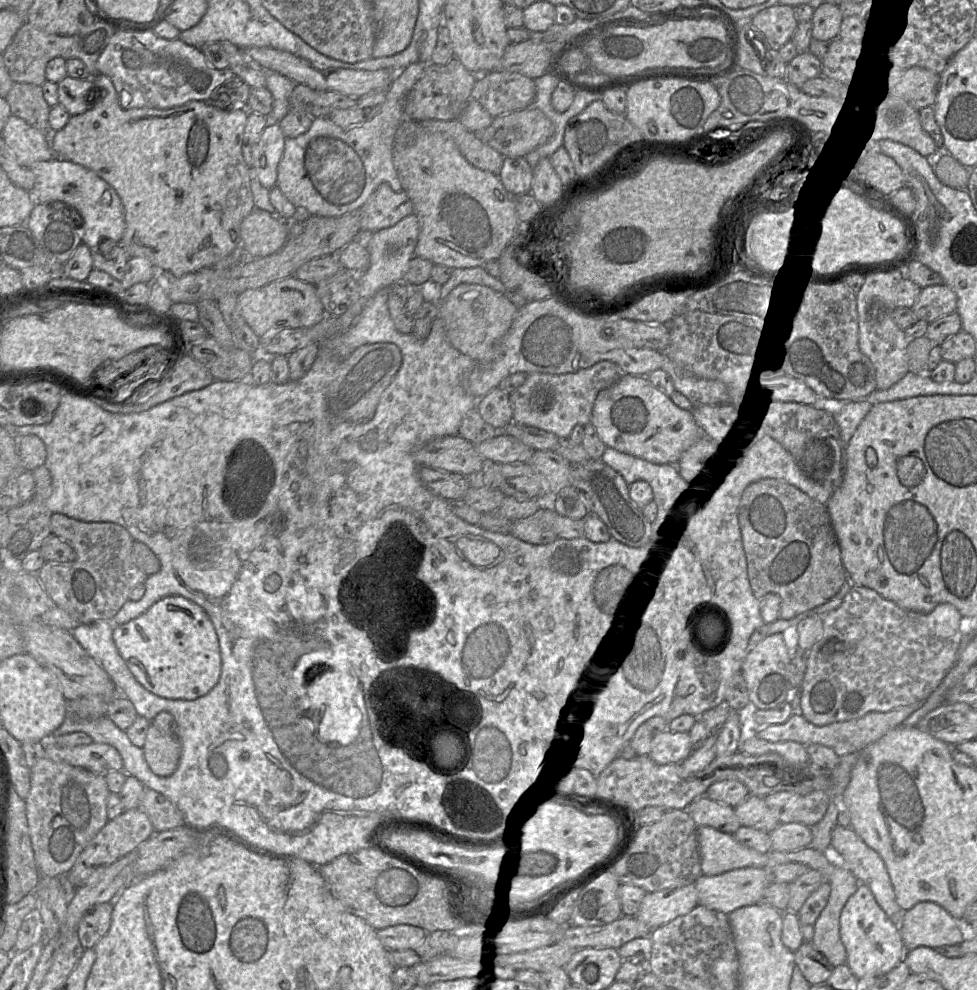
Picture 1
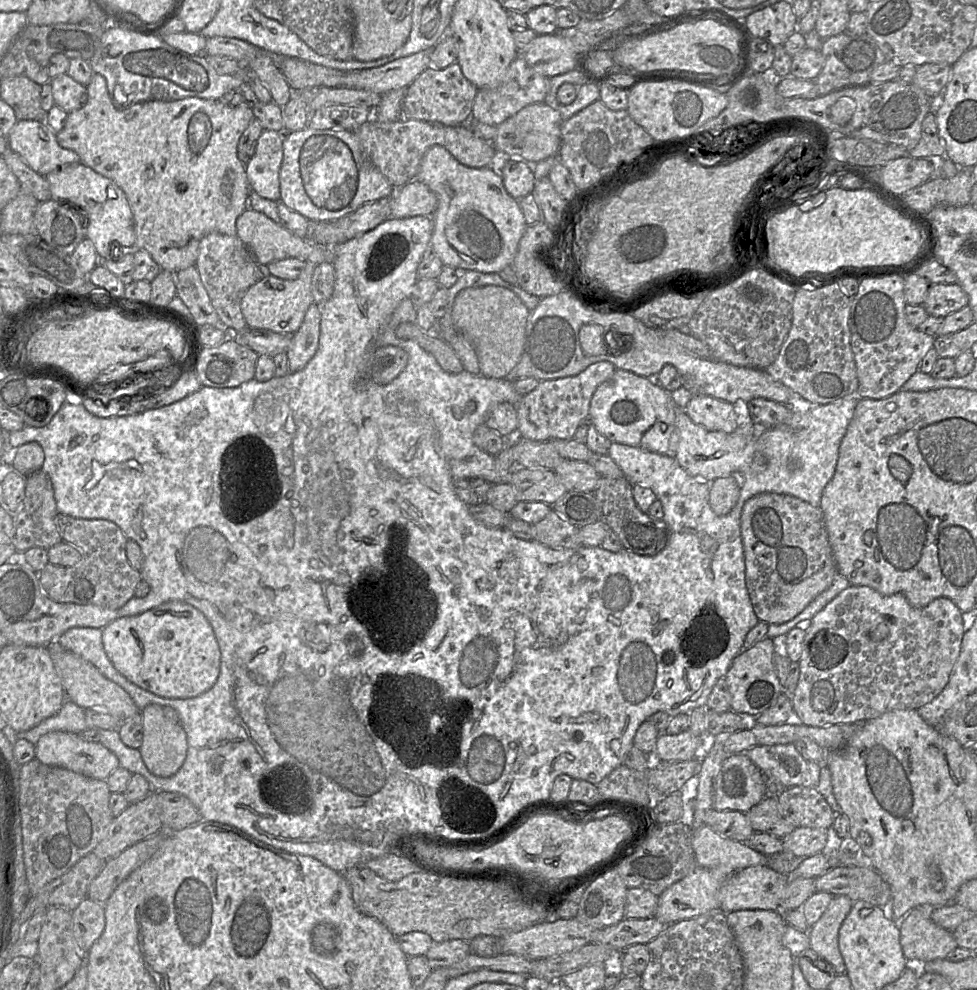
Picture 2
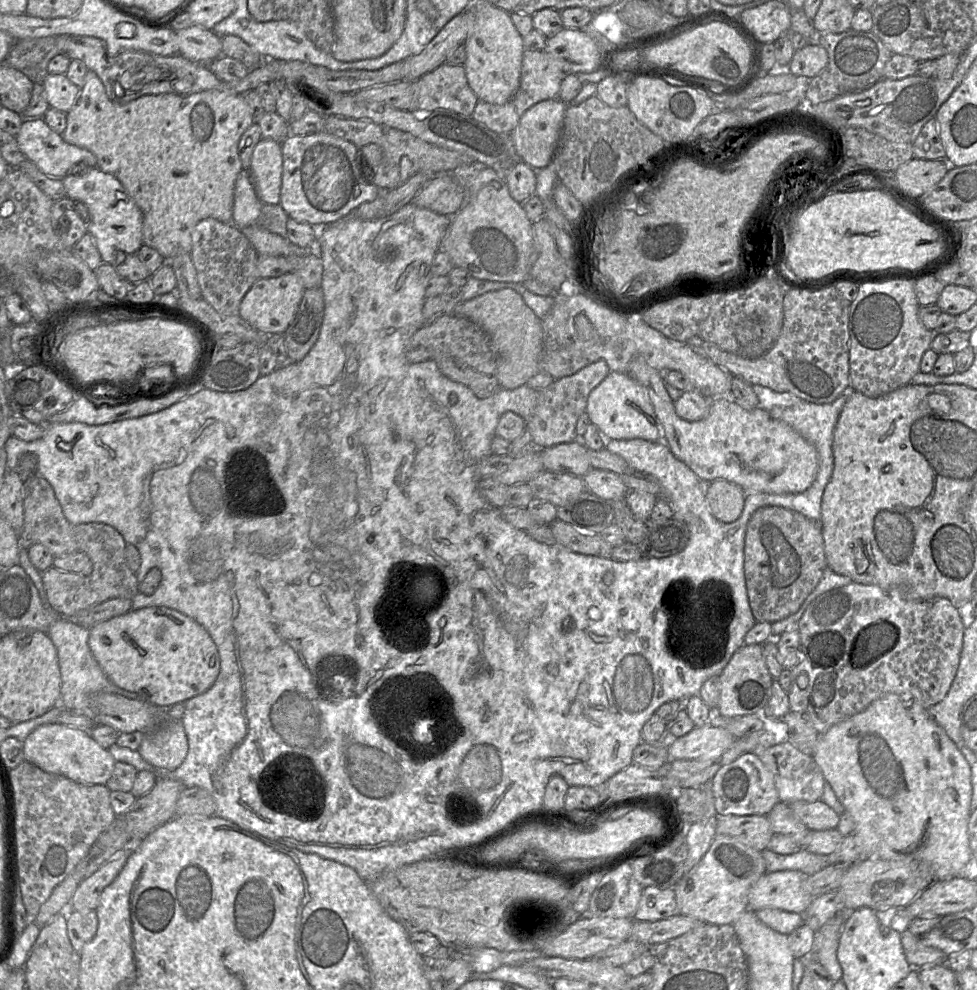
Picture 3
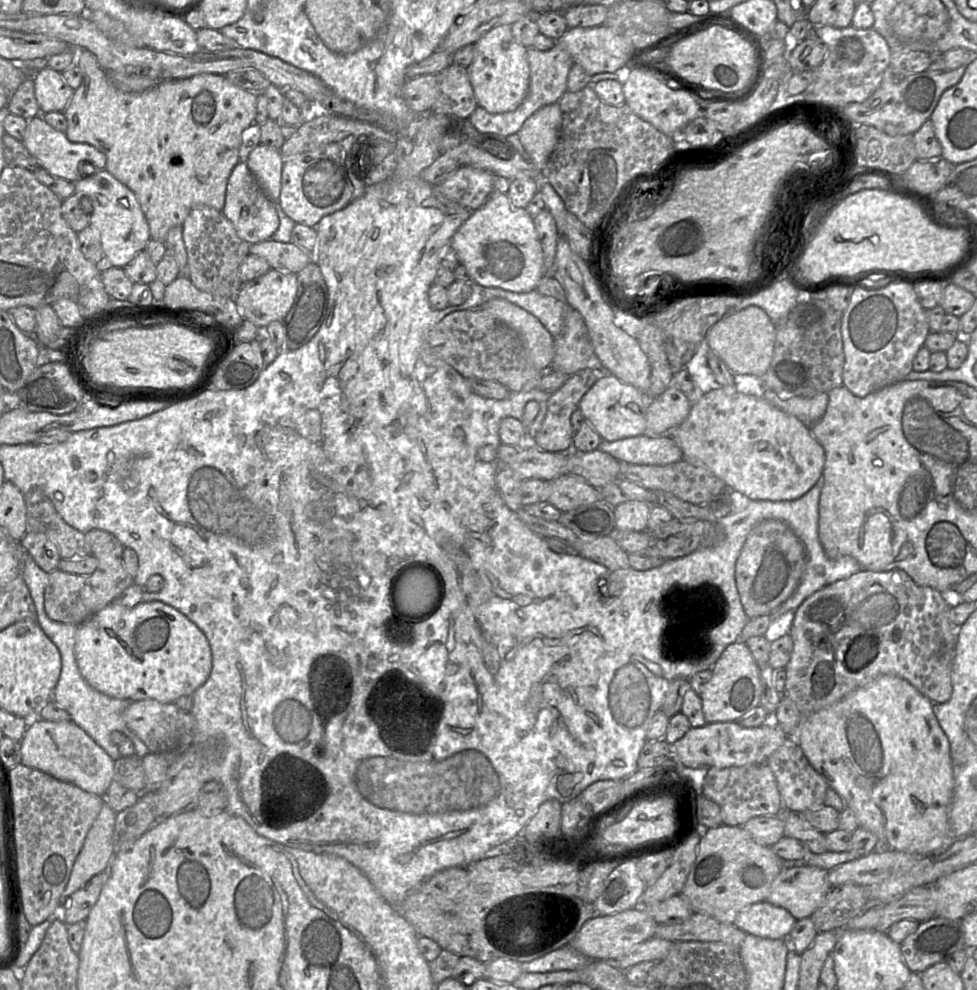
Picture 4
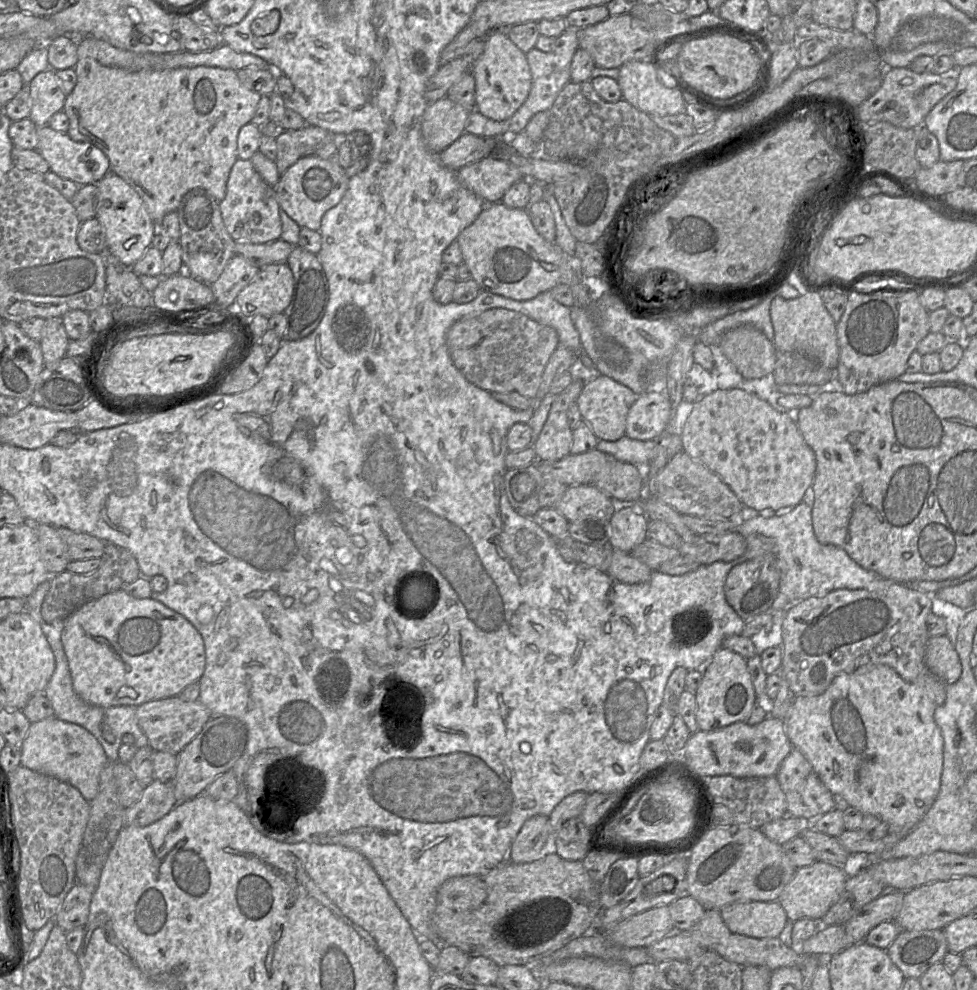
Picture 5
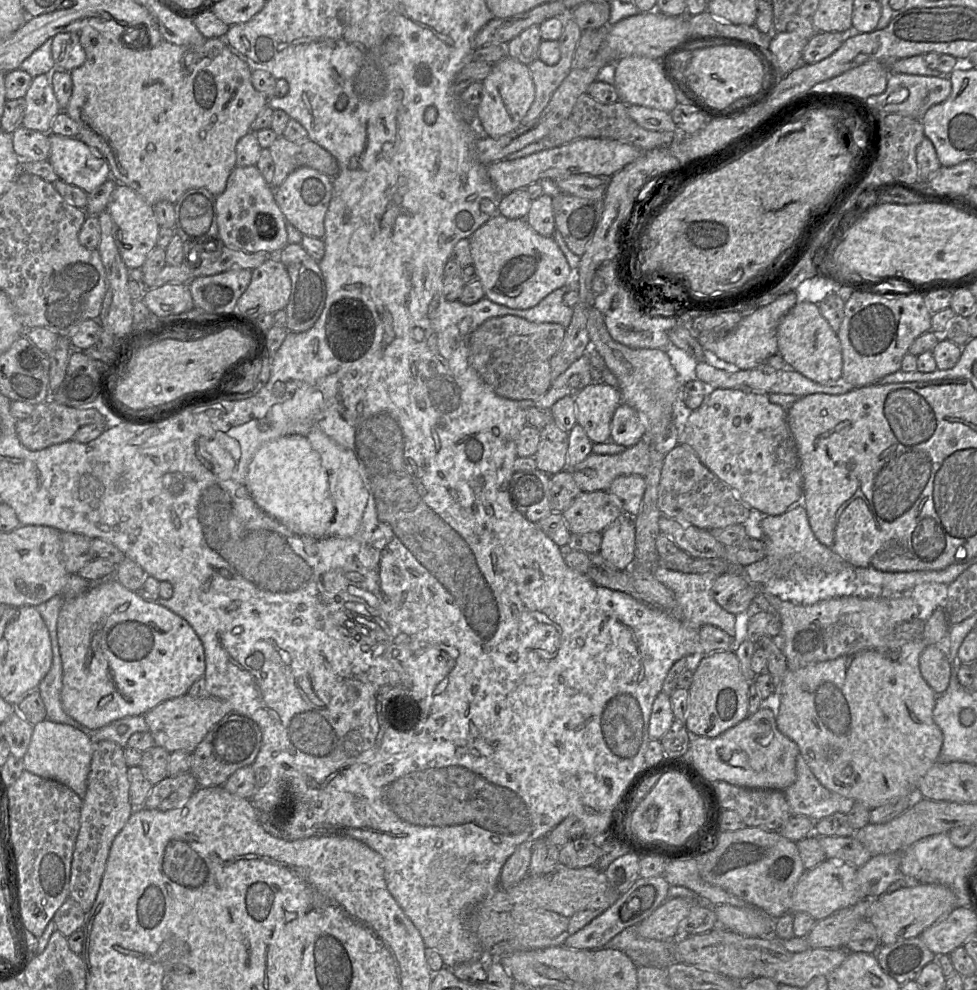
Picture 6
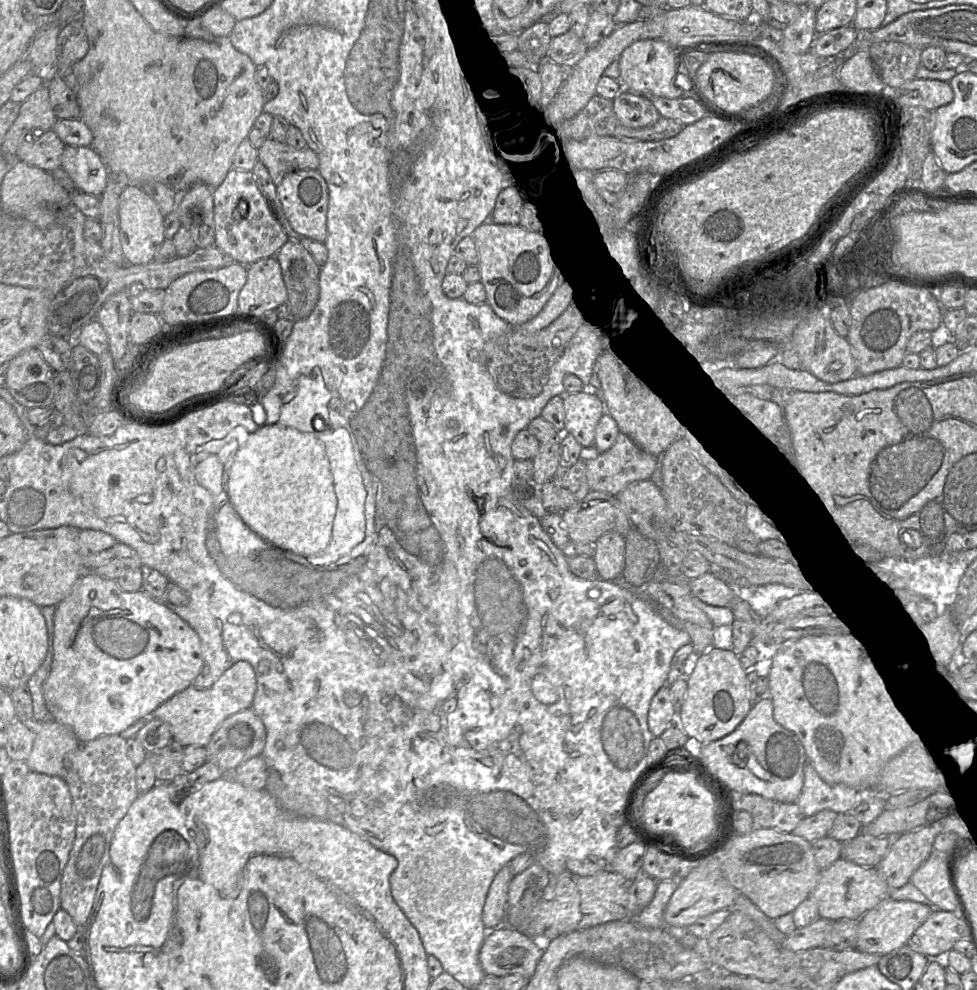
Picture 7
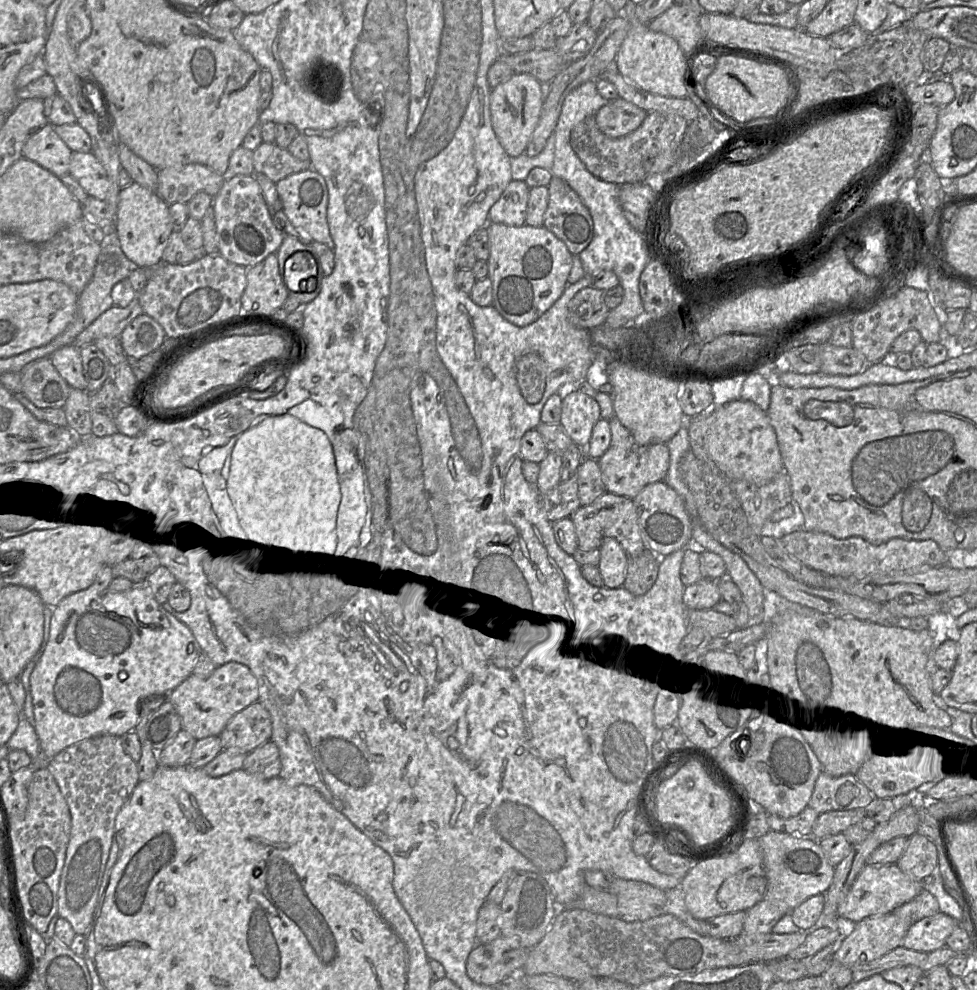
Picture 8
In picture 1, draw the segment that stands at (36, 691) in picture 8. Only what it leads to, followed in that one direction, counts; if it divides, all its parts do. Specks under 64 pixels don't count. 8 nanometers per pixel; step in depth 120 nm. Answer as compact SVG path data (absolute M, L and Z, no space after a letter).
M167 596L127 623L114 627L114 644L135 679L167 699L195 700L206 695L221 674L219 641L205 610L182 596Z

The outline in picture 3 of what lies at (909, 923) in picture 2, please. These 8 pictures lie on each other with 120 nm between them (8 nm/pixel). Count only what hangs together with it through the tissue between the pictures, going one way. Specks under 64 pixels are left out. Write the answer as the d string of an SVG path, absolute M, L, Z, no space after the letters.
M908 929L901 933L901 944L911 970L919 971L921 967L946 964L947 955L940 949L922 944L921 937Z

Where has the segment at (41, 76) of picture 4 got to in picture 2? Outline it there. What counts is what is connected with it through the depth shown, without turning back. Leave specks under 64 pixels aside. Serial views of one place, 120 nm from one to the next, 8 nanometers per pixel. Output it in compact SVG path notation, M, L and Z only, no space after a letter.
M67 74L57 76L49 81L52 88L54 104L71 113L86 104L86 87Z

